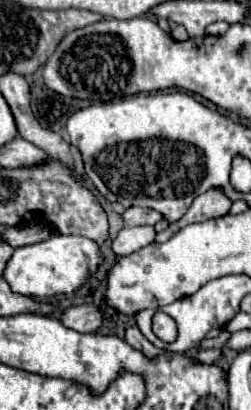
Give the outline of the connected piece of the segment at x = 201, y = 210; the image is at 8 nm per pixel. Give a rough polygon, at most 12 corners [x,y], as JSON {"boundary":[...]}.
{"boundary":[[210,188],[192,202],[178,222],[156,234],[166,242],[180,228],[224,216],[232,200],[220,188]]}

